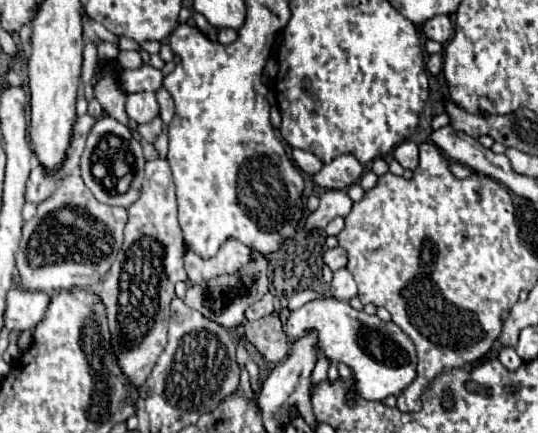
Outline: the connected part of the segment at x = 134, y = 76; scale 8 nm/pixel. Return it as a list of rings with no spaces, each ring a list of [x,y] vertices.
[[[141,65],[139,69],[125,69],[121,75],[121,87],[125,93],[157,91],[163,87],[163,73],[151,65]]]

